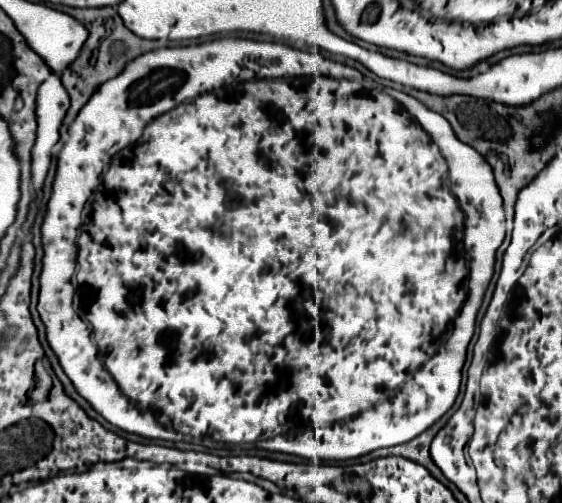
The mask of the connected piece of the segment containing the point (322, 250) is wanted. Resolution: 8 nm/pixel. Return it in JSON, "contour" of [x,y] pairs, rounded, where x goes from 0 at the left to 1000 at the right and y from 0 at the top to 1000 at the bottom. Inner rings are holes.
{"contour":[[[406,74],[335,93],[263,101],[253,113],[242,113],[242,121],[231,121],[206,157],[178,169],[171,185],[164,185],[164,193],[157,197],[157,209],[142,217],[142,225],[125,249],[121,260],[125,272],[107,296],[103,336],[93,364],[93,388],[85,396],[78,443],[71,455],[78,511],[71,543],[68,622],[75,642],[82,646],[85,686],[103,710],[107,730],[128,757],[132,773],[192,841],[260,873],[342,881],[359,873],[381,873],[395,881],[456,881],[459,889],[477,897],[516,901],[544,913],[612,917],[651,905],[676,889],[698,889],[733,877],[765,845],[772,845],[808,805],[811,785],[819,777],[829,694],[843,666],[847,622],[858,606],[861,579],[879,547],[883,495],[897,479],[893,392],[886,384],[875,332],[861,320],[861,312],[854,312],[854,304],[847,304],[847,296],[826,288],[804,264],[804,252],[797,249],[797,241],[790,241],[790,233],[783,233],[783,225],[762,217],[737,193],[698,177],[698,193],[705,193],[701,201],[680,177],[662,177],[626,153],[630,153],[626,133],[580,117],[566,105],[520,97],[502,85]],[[505,149],[516,153],[577,149],[577,153],[448,161]],[[712,427],[722,447],[719,503],[705,495],[705,471],[698,471],[698,439],[705,439],[705,431]],[[196,527],[199,527],[199,575],[185,575],[185,547],[196,543]],[[132,563],[135,563],[135,618],[128,610]],[[217,638],[221,638],[221,666],[214,666],[214,674],[206,678],[199,674],[199,654],[185,654],[185,646],[217,650]]]}

